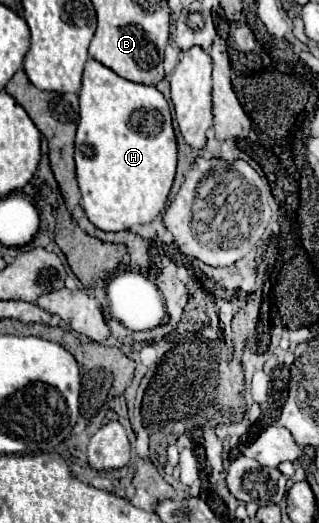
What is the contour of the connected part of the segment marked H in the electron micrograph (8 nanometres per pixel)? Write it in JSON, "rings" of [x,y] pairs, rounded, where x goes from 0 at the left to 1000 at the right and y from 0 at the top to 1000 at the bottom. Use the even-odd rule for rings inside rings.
{"rings":[[[276,111],[248,184],[248,233],[235,262],[235,321],[254,367],[251,392],[282,424],[332,444],[401,440],[420,428],[476,424],[520,394],[552,333],[552,260],[533,203],[483,164],[376,149],[295,111]]]}

